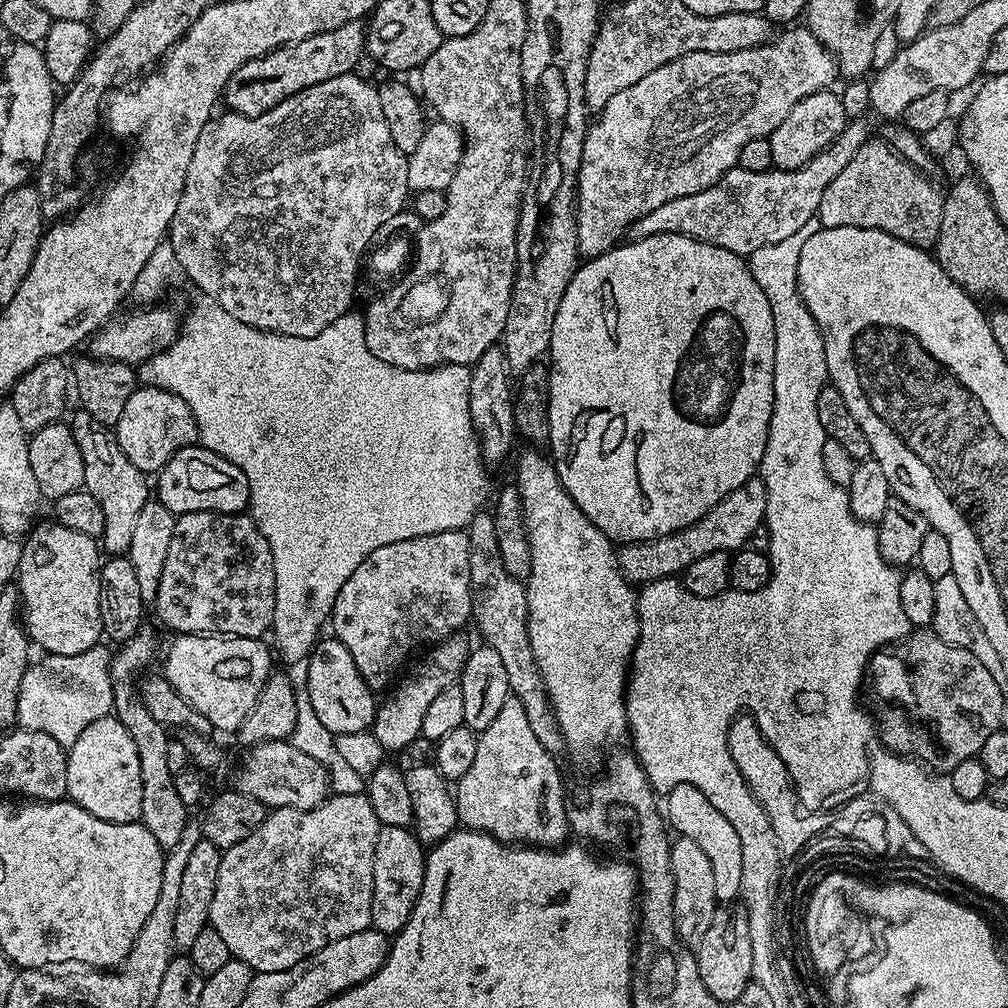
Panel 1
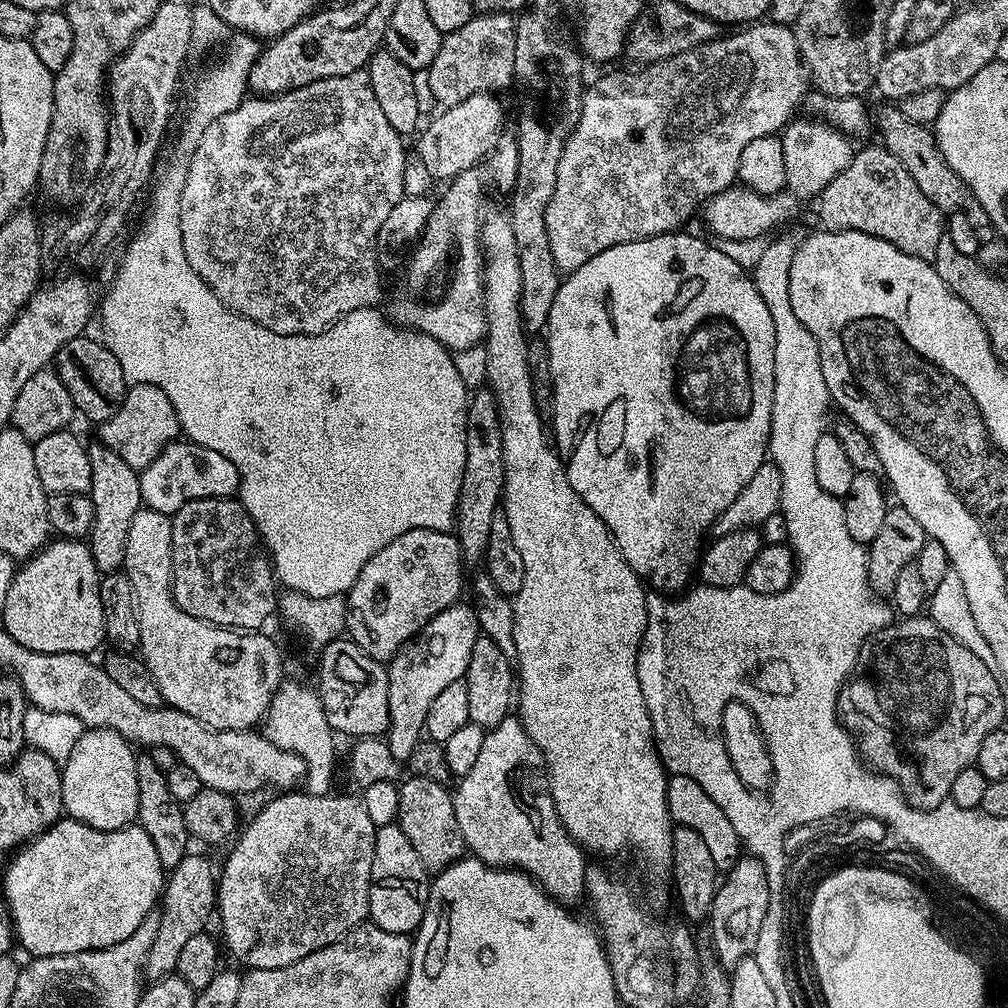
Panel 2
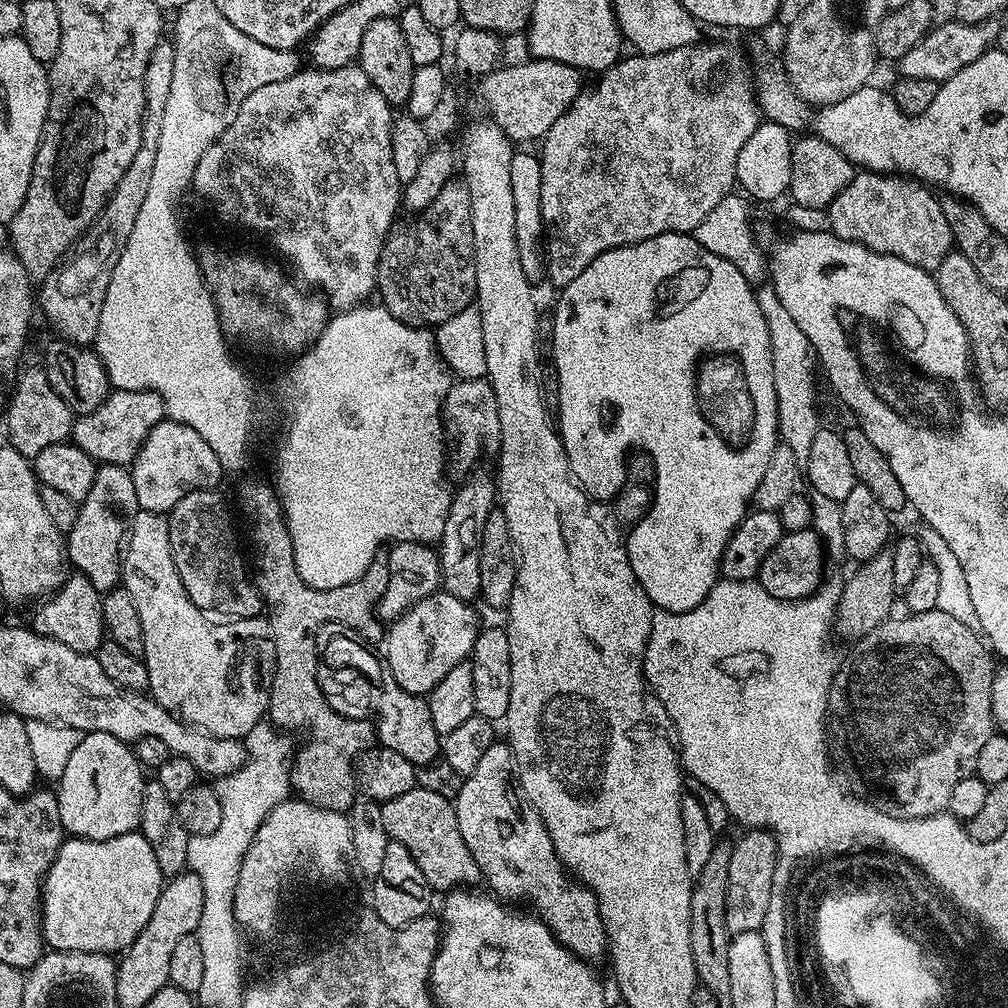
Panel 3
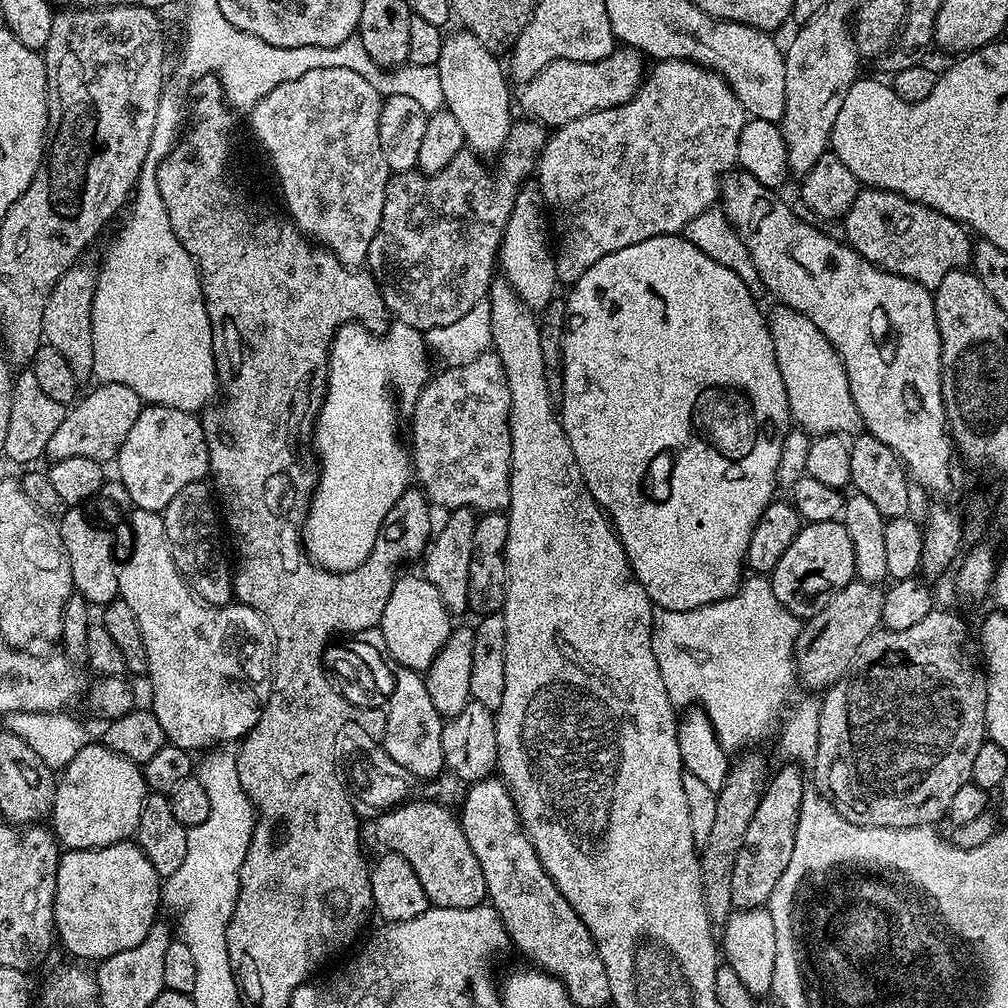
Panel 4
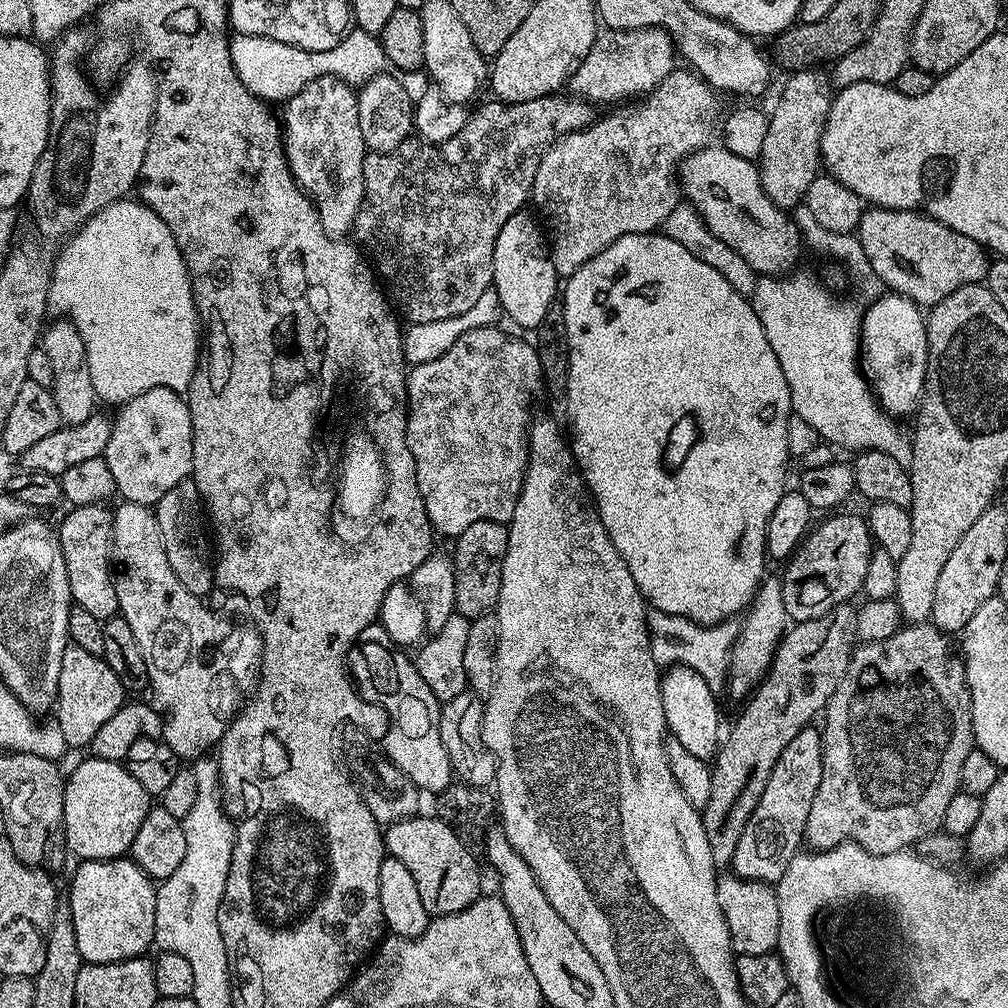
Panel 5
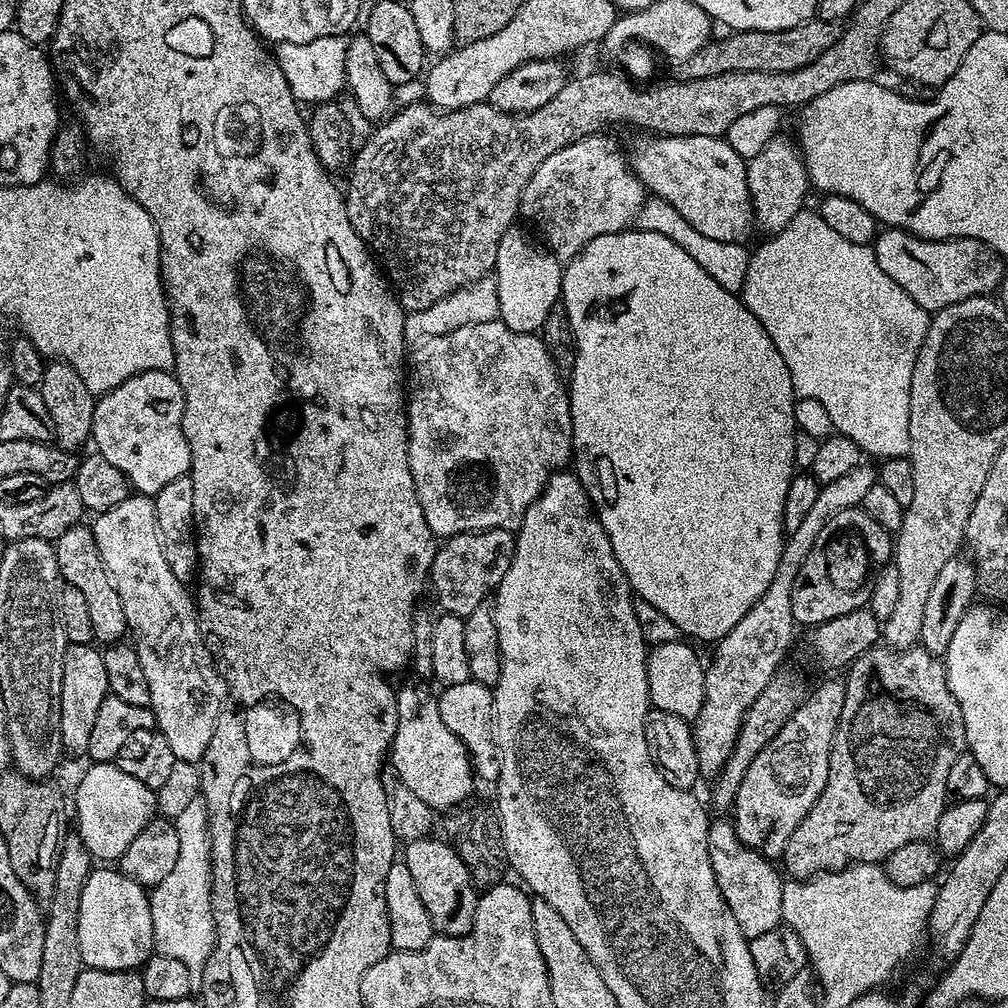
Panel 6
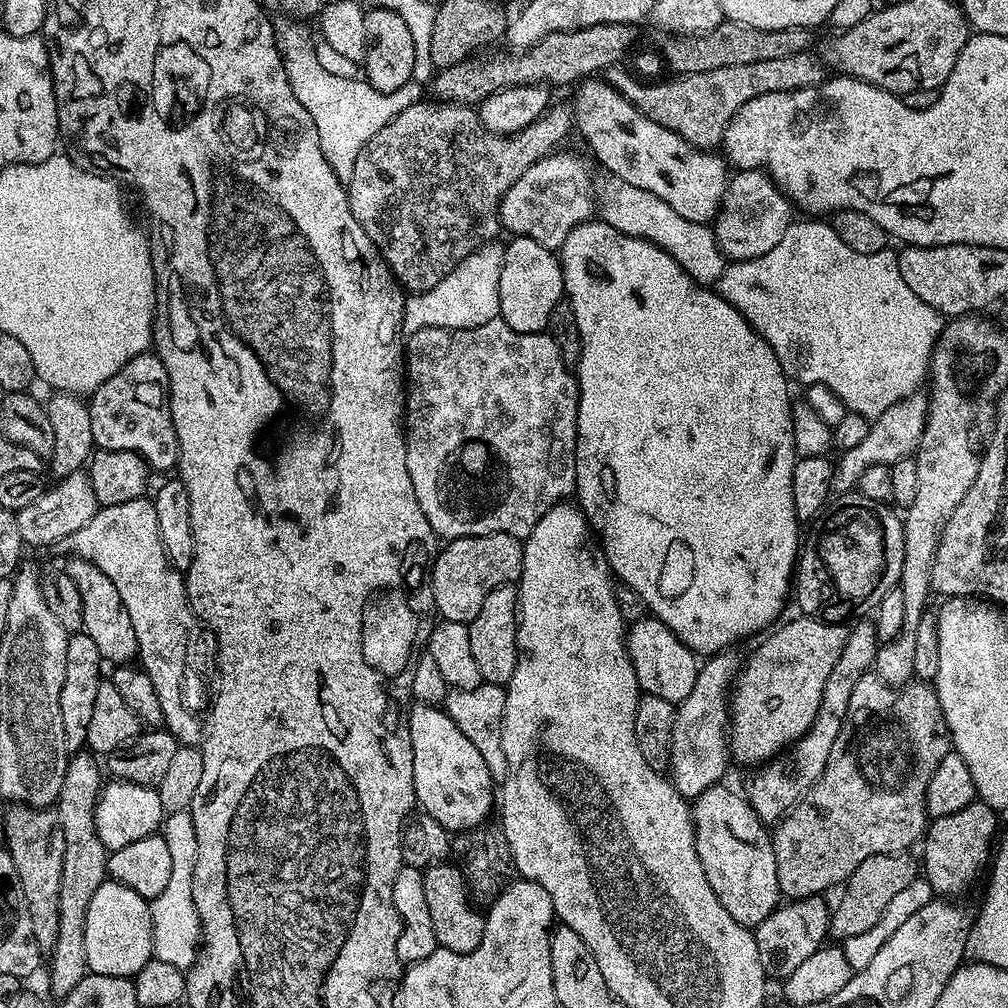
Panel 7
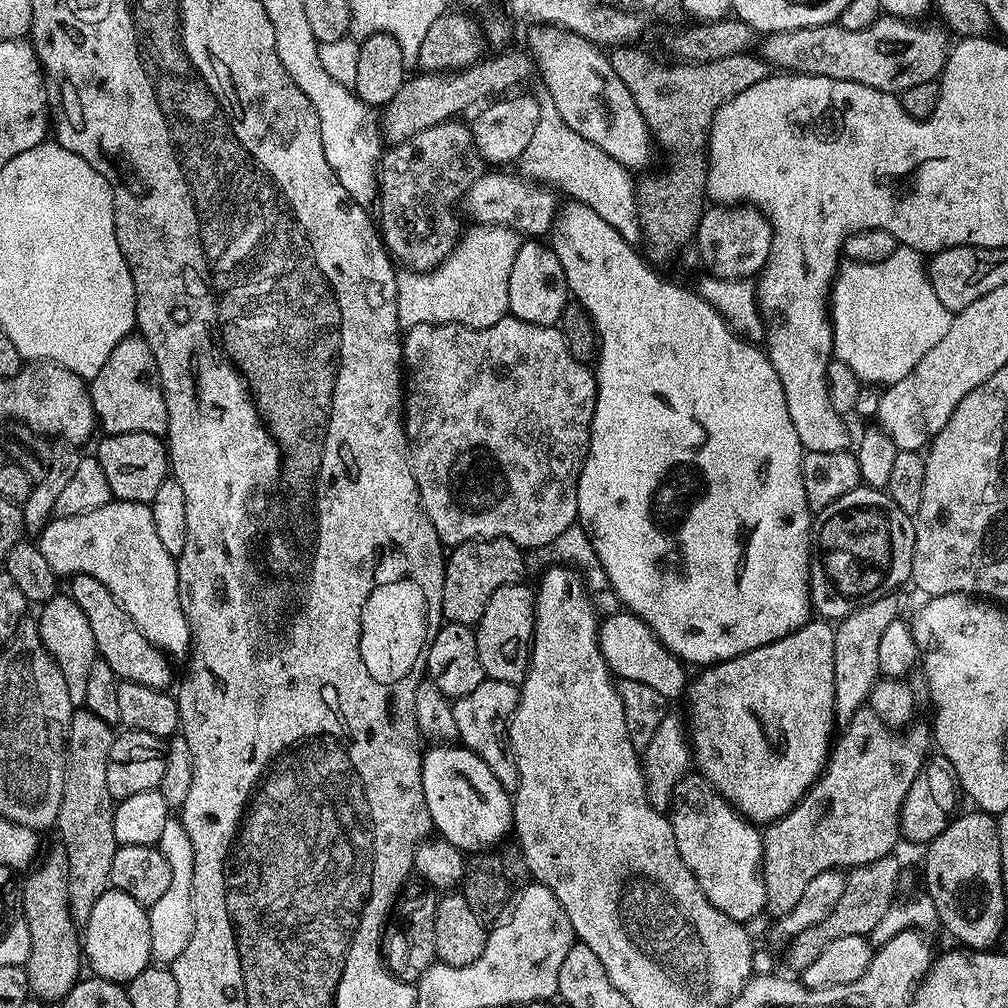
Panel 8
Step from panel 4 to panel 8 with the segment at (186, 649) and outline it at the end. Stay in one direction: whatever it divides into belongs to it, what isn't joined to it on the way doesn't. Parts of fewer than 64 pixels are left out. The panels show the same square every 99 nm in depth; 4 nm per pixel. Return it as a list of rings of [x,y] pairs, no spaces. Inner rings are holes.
[[[116,500],[77,516],[56,516],[43,528],[38,547],[57,577],[88,574],[96,578],[153,646],[172,658],[189,651],[191,633],[180,609],[176,560],[158,539],[149,505]]]

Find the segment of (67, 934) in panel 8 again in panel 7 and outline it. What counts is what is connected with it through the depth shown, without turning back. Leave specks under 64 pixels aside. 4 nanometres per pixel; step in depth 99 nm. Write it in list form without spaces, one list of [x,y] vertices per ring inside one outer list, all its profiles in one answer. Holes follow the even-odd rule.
[[[12,804],[4,812],[4,840],[10,858],[14,862],[14,870],[18,874],[18,882],[22,886],[22,894],[26,902],[26,910],[30,910],[30,926],[34,926],[34,938],[42,950],[51,950],[58,934],[58,890],[62,882],[62,854],[64,839],[58,822],[58,814],[51,807],[31,808],[28,804]]]

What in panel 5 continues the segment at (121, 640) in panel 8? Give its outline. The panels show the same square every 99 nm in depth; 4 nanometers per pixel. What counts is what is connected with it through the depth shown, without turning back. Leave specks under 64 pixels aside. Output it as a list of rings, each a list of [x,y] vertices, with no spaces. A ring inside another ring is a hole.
[[[104,504],[73,507],[72,513],[58,524],[60,549],[66,558],[66,578],[70,582],[72,603],[77,608],[94,614],[94,618],[106,621],[120,611],[114,568],[110,563],[112,551],[113,509]]]

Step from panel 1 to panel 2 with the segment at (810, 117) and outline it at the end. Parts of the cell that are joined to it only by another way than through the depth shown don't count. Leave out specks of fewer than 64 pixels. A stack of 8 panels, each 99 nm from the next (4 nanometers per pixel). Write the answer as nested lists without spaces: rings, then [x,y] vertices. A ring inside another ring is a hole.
[[[812,118],[816,120],[799,120],[793,119],[784,125],[779,133],[782,142],[782,159],[786,162],[786,188],[793,196],[801,201],[819,197],[822,190],[826,190],[826,186],[830,186],[830,182],[834,182],[834,178],[838,178],[838,174],[842,174],[842,170],[846,170],[846,166],[850,166],[854,155],[853,141],[840,131],[839,127],[829,124],[823,118]]]

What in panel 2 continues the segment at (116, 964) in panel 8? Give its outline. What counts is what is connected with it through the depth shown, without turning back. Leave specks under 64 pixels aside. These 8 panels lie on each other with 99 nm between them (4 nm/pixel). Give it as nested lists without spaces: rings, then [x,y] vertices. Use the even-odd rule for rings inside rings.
[[[61,818],[55,824],[49,824],[36,839],[23,845],[7,861],[6,867],[2,896],[8,901],[12,931],[19,947],[21,944],[32,958],[109,948],[130,938],[130,934],[134,934],[134,930],[138,930],[161,903],[166,883],[166,870],[162,862],[158,862],[150,834],[138,826],[103,832],[71,818]]]

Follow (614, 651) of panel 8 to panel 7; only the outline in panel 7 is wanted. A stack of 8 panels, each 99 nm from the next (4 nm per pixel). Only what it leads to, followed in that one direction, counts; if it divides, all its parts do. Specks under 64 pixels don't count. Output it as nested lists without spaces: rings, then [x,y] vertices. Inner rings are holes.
[[[653,616],[633,621],[627,629],[625,644],[645,695],[679,704],[690,694],[699,670],[697,657],[664,623]]]

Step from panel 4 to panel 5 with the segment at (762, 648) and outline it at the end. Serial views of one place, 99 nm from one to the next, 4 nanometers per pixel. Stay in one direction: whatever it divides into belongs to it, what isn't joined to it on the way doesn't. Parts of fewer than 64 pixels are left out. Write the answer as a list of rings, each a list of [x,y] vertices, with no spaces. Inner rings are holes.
[[[654,607],[648,608],[648,637],[654,662],[661,666],[671,666],[679,662],[697,671],[712,689],[720,690],[729,679],[729,652],[741,625],[729,618],[720,624],[699,624],[685,616],[666,614]]]

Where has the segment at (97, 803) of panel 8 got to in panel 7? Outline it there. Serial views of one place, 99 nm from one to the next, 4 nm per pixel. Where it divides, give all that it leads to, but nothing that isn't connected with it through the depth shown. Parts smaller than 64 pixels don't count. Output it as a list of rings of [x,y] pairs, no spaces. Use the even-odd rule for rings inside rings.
[[[80,750],[69,755],[66,774],[62,778],[62,790],[58,794],[54,810],[58,814],[58,822],[64,839],[64,853],[62,854],[62,882],[58,890],[58,934],[54,946],[50,950],[52,961],[48,964],[48,988],[62,998],[82,982],[82,978],[89,975],[86,962],[86,910],[90,906],[90,898],[94,898],[94,890],[104,883],[108,866],[108,849],[102,846],[96,830],[96,799],[100,797],[102,787],[102,764],[92,752]]]

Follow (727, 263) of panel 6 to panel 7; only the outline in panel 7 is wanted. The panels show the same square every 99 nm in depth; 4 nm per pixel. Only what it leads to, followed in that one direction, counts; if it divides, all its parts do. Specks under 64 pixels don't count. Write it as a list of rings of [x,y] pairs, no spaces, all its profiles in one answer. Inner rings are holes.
[[[609,175],[607,179],[598,188],[599,219],[622,234],[642,238],[666,250],[666,254],[670,254],[670,258],[674,258],[674,262],[678,262],[678,266],[682,266],[682,270],[686,270],[686,274],[699,284],[712,286],[719,282],[726,267],[726,257],[708,224],[682,218],[682,214],[666,206],[666,202],[650,194],[650,190],[638,190],[638,186],[630,186],[630,182],[622,182],[614,175]]]

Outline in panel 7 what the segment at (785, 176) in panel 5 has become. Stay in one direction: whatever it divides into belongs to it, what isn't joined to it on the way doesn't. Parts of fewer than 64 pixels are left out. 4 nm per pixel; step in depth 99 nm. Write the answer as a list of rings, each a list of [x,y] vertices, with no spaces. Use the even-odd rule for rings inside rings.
[[[742,168],[731,173],[728,188],[720,203],[720,210],[711,225],[718,246],[729,261],[749,260],[774,250],[782,242],[782,234],[792,225],[794,205],[773,182],[767,171]]]

